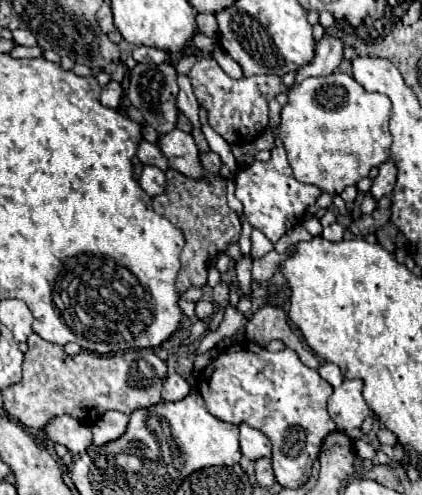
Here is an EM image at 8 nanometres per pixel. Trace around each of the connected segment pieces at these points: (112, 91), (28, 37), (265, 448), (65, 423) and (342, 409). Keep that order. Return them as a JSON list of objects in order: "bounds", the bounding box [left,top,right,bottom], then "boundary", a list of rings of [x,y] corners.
[{"bounds":[101,82,123,108],"boundary":[[[109,82],[101,92],[101,104],[107,108],[119,108],[121,98],[123,98],[123,88],[119,82]]]},{"bounds":[13,30,37,46],"boundary":[[[13,30],[13,40],[21,46],[37,46],[37,40],[29,30]]]},{"bounds":[239,424,271,460],"boundary":[[[241,424],[239,426],[239,444],[241,444],[241,454],[247,458],[247,460],[257,460],[257,458],[271,458],[271,440],[261,434],[259,430],[247,426],[247,424]]]},{"bounds":[43,414,91,454],"boundary":[[[69,414],[55,416],[43,428],[45,438],[55,444],[63,444],[71,454],[81,454],[91,446],[91,430],[79,418]]]},{"bounds":[329,380,371,430],"boundary":[[[343,380],[339,388],[329,398],[329,416],[339,430],[353,430],[363,424],[371,414],[363,400],[363,380]]]}]

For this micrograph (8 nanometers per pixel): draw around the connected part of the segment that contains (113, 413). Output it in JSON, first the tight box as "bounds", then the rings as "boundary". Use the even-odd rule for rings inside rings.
{"bounds":[91,410,127,446],"boundary":[[[107,410],[101,414],[101,418],[91,426],[93,430],[93,444],[103,446],[105,442],[117,440],[125,428],[127,428],[127,414],[117,412],[117,410]]]}

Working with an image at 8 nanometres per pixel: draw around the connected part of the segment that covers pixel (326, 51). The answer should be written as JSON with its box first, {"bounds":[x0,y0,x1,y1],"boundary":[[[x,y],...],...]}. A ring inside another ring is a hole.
{"bounds":[293,34,343,84],"boundary":[[[325,34],[325,38],[321,38],[317,42],[313,60],[307,66],[297,70],[293,84],[299,84],[299,82],[303,82],[309,76],[331,74],[331,72],[335,72],[339,68],[341,60],[343,60],[343,42],[337,36]]]}

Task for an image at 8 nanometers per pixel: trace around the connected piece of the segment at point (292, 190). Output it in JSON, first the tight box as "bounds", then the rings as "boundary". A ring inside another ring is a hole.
{"bounds":[235,148,321,244],"boundary":[[[273,148],[269,162],[255,160],[251,166],[243,168],[235,178],[235,196],[243,204],[243,216],[253,228],[261,230],[273,244],[289,230],[289,226],[301,222],[305,210],[317,202],[319,194],[321,190],[317,186],[301,184],[295,180],[287,162],[285,148]]]}

